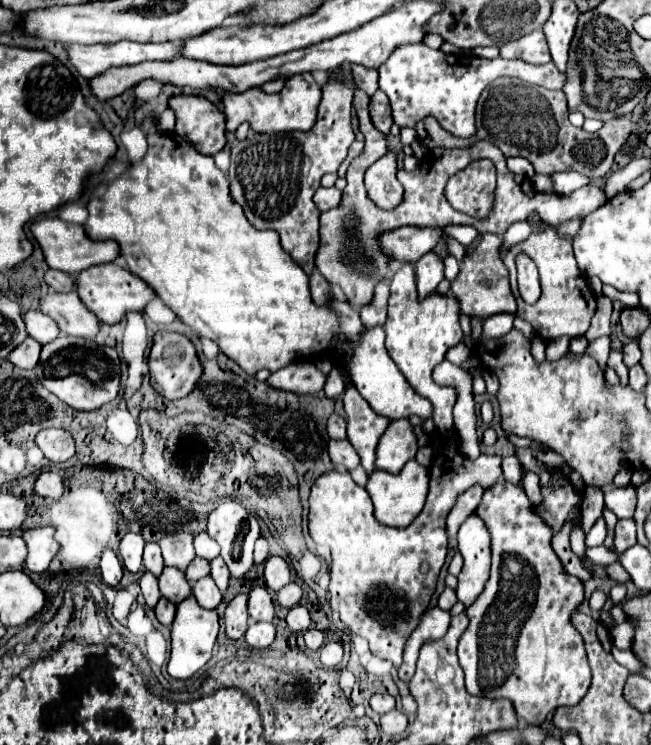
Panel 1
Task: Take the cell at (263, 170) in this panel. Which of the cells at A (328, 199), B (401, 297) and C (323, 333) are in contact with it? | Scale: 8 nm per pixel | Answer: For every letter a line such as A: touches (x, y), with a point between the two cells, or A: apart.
A: touches (313, 200)
B: apart
C: touches (264, 229)

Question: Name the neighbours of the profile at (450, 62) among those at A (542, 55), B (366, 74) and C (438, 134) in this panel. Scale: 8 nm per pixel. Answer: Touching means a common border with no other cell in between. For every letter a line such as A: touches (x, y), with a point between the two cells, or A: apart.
A: touches (524, 61)
B: touches (378, 78)
C: touches (441, 127)

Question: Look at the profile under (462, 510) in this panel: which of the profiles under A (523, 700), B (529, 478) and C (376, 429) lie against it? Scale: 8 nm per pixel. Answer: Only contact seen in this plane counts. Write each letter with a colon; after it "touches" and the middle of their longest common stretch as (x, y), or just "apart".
A: touches (481, 499)
B: apart
C: apart

